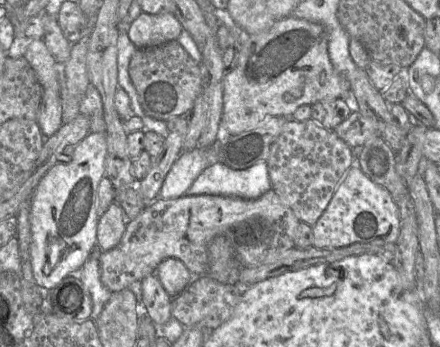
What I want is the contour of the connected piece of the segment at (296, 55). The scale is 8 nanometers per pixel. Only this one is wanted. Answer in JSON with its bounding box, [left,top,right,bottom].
[221,16,351,136]

